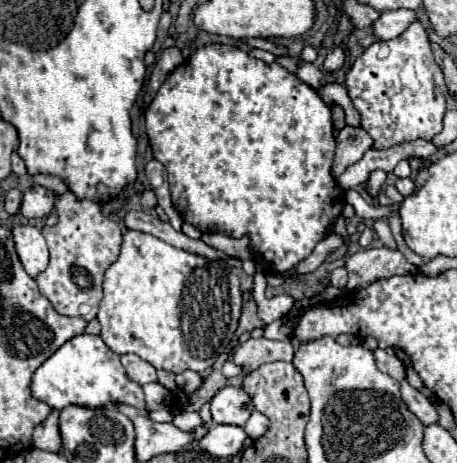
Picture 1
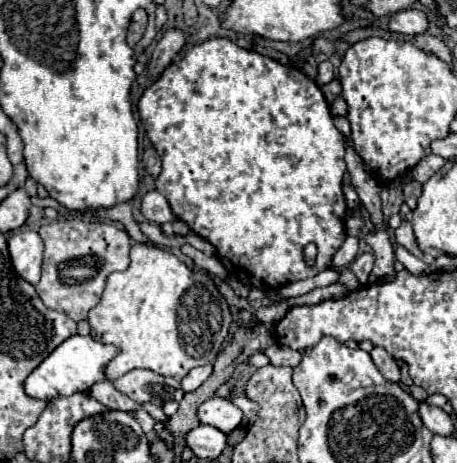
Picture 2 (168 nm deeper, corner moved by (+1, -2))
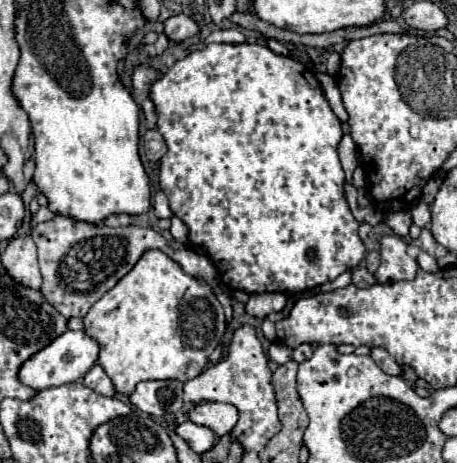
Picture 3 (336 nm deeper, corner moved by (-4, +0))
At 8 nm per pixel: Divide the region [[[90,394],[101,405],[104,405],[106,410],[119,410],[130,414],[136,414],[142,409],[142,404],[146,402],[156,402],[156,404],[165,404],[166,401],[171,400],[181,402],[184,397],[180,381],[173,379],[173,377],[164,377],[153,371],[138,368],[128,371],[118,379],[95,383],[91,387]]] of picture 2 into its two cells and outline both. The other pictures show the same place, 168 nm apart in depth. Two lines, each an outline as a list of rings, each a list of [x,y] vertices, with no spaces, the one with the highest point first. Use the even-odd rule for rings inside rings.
[[[132,369],[112,382],[115,389],[138,404],[146,402],[165,404],[166,401],[171,400],[181,402],[184,397],[180,381],[173,377],[158,375],[150,370]]]
[[[112,380],[95,383],[95,385],[91,387],[90,394],[91,397],[97,399],[101,405],[104,405],[106,410],[119,410],[136,414],[136,412],[142,409],[142,404],[133,402],[133,399],[130,399],[130,397],[121,393],[121,391],[115,389]]]

